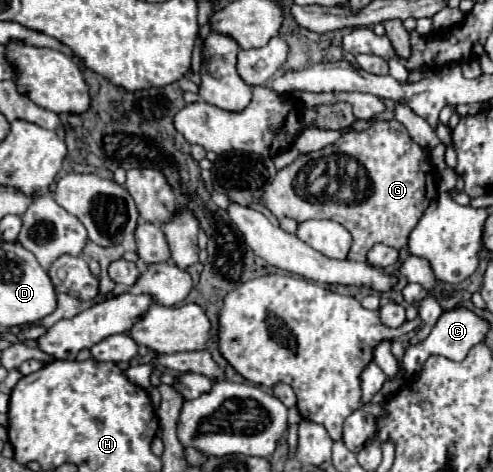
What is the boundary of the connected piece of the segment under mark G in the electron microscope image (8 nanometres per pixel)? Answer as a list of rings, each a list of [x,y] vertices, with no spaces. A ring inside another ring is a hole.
[[[375,122],[369,130],[343,134],[335,146],[323,148],[323,152],[299,154],[295,162],[279,170],[275,180],[269,184],[265,206],[277,218],[285,216],[297,222],[327,218],[343,224],[353,236],[351,254],[347,258],[363,262],[365,254],[377,242],[397,250],[403,248],[409,230],[413,230],[417,218],[421,218],[435,198],[435,182],[431,182],[431,194],[427,192],[427,182],[435,172],[429,158],[427,162],[425,158],[425,150],[421,152],[421,146],[411,140],[401,122]],[[355,176],[357,182],[353,182]]]

